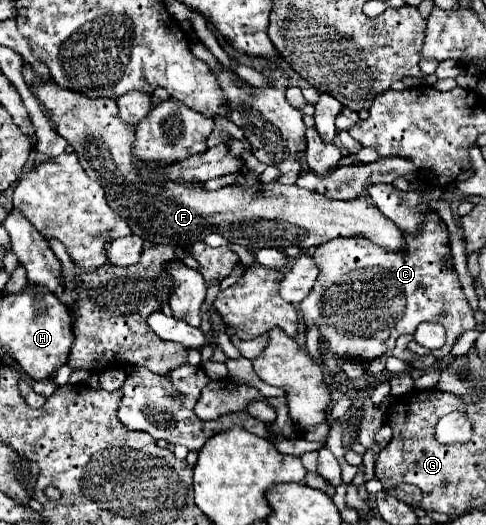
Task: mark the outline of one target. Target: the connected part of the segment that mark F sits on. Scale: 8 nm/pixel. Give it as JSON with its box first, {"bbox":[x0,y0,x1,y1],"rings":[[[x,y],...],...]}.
{"bbox":[22,61,404,251],"rings":[[[26,61],[22,63],[22,77],[36,99],[44,105],[44,111],[56,133],[74,147],[84,171],[100,181],[108,203],[112,203],[116,213],[128,221],[132,233],[144,241],[190,247],[192,243],[202,241],[210,231],[220,229],[220,235],[250,249],[284,249],[290,245],[308,249],[336,237],[366,237],[386,251],[400,251],[404,247],[404,233],[392,221],[388,221],[388,217],[380,215],[380,211],[376,211],[376,207],[366,199],[332,201],[320,193],[282,183],[266,183],[268,195],[232,191],[230,185],[218,191],[204,191],[198,183],[186,183],[184,187],[178,187],[176,183],[140,183],[134,173],[136,165],[156,167],[162,163],[140,163],[132,155],[134,127],[128,127],[120,119],[114,99],[84,97],[78,91],[62,89],[52,79],[38,83],[36,71]]]}

